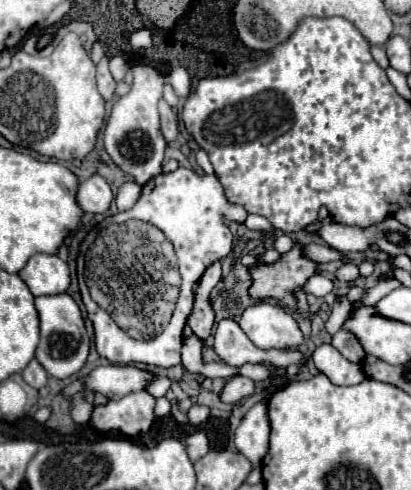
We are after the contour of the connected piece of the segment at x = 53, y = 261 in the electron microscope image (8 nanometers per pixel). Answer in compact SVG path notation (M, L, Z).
M35 253L19 271L19 277L25 281L35 297L63 293L71 281L67 263L61 261L57 255L47 253Z

